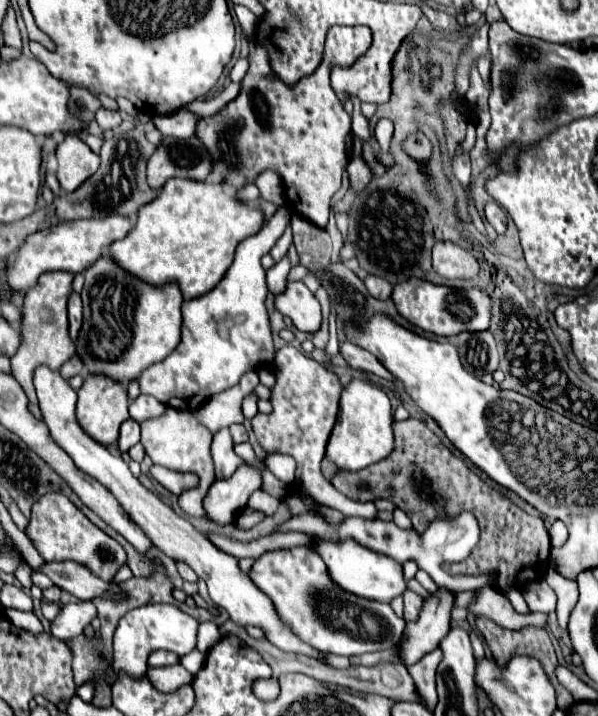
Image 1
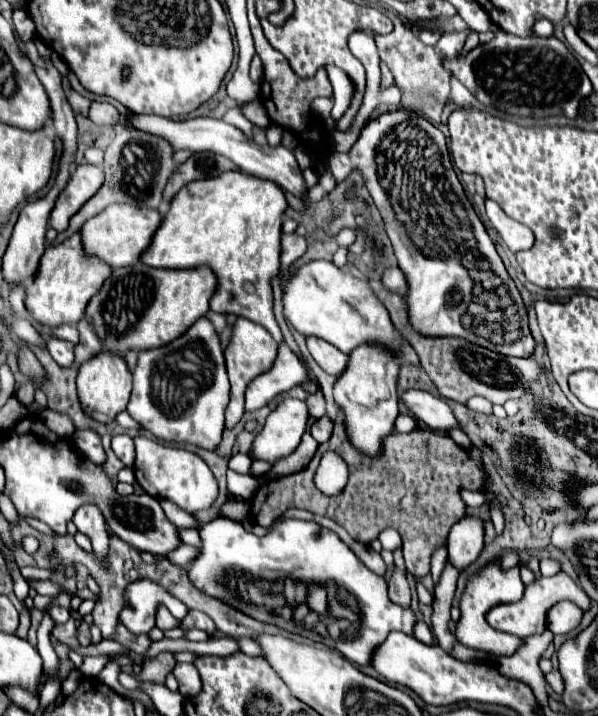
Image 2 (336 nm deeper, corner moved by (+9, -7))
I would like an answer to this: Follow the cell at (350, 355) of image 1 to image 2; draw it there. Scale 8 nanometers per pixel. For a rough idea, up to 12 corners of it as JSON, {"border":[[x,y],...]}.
{"border":[[408,390],[408,410],[432,430],[460,428],[450,406]]}

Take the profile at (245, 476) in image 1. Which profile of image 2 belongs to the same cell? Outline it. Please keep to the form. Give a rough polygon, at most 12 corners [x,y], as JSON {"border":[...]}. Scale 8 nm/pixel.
{"border":[[284,398],[254,440],[258,460],[292,454],[306,432],[308,406]]}

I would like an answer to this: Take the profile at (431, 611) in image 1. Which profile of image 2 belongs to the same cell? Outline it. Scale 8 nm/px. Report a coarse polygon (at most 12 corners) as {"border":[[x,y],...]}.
{"border":[[464,516],[450,528],[448,560],[464,570],[484,548],[484,522]]}

